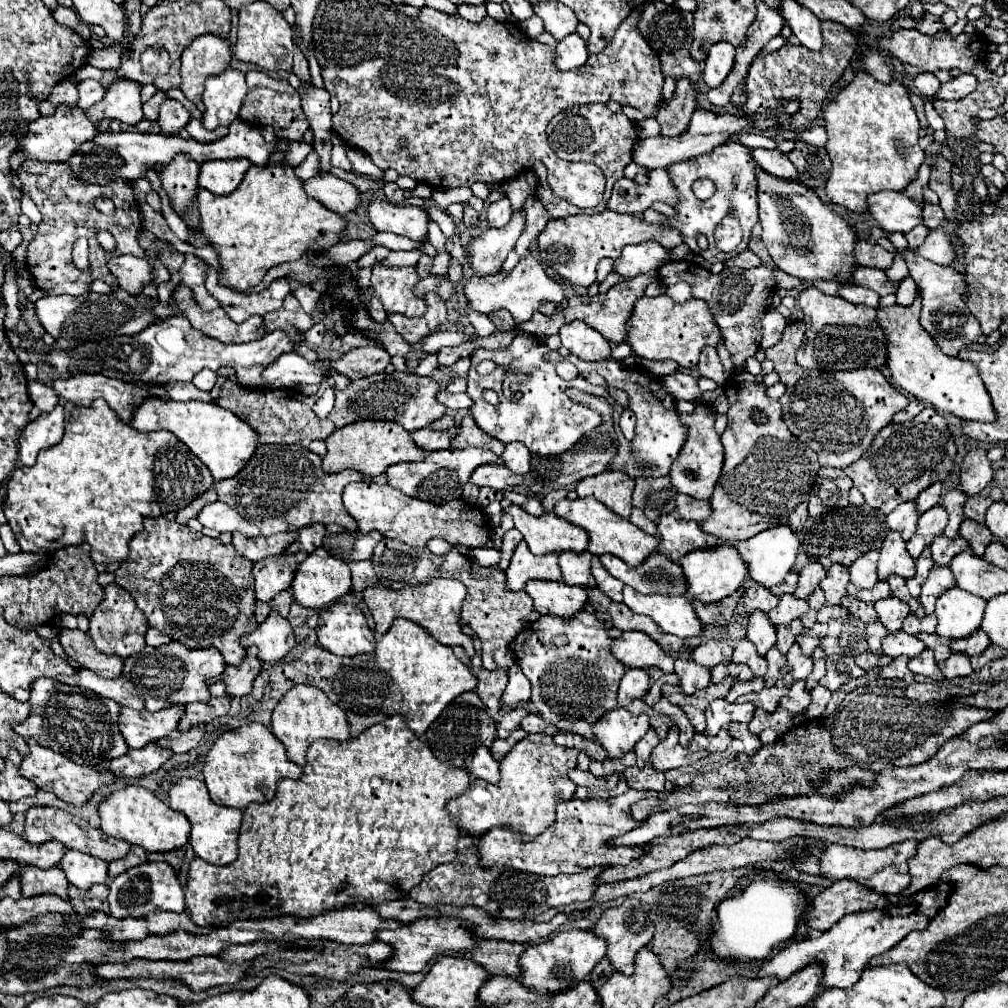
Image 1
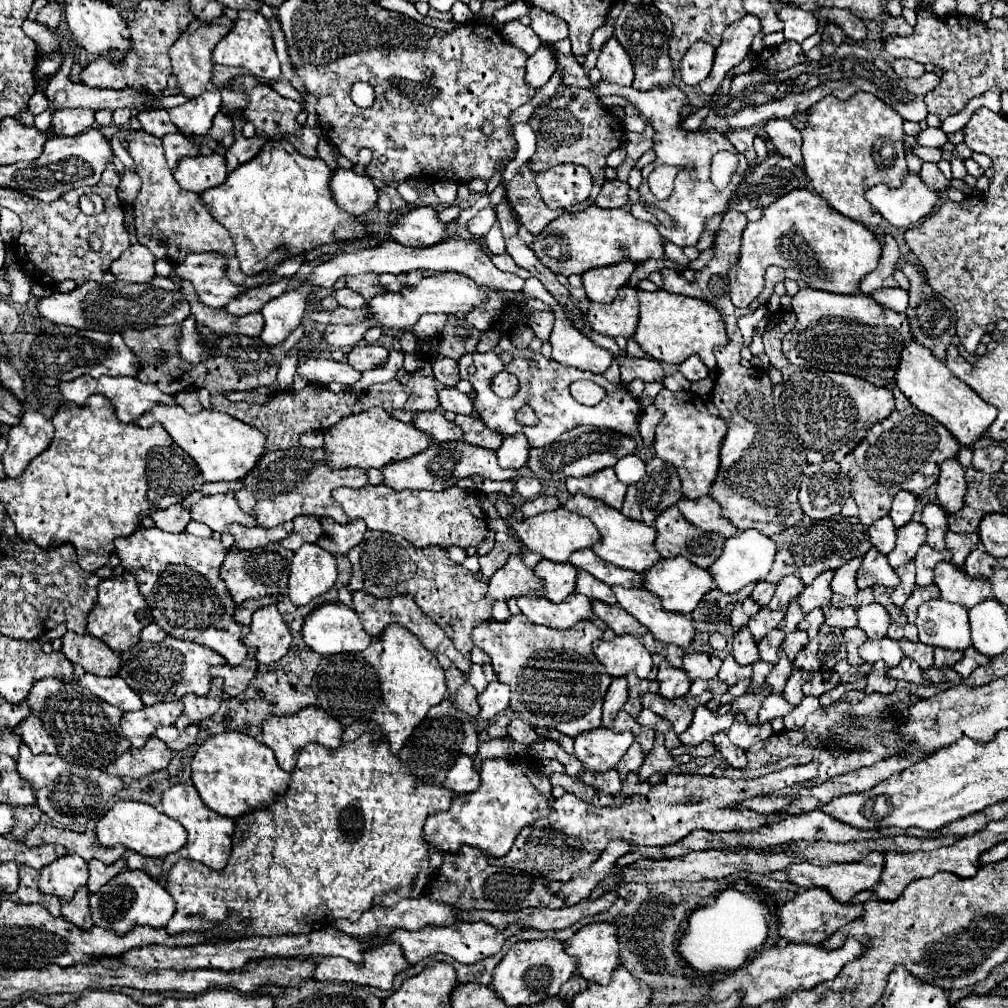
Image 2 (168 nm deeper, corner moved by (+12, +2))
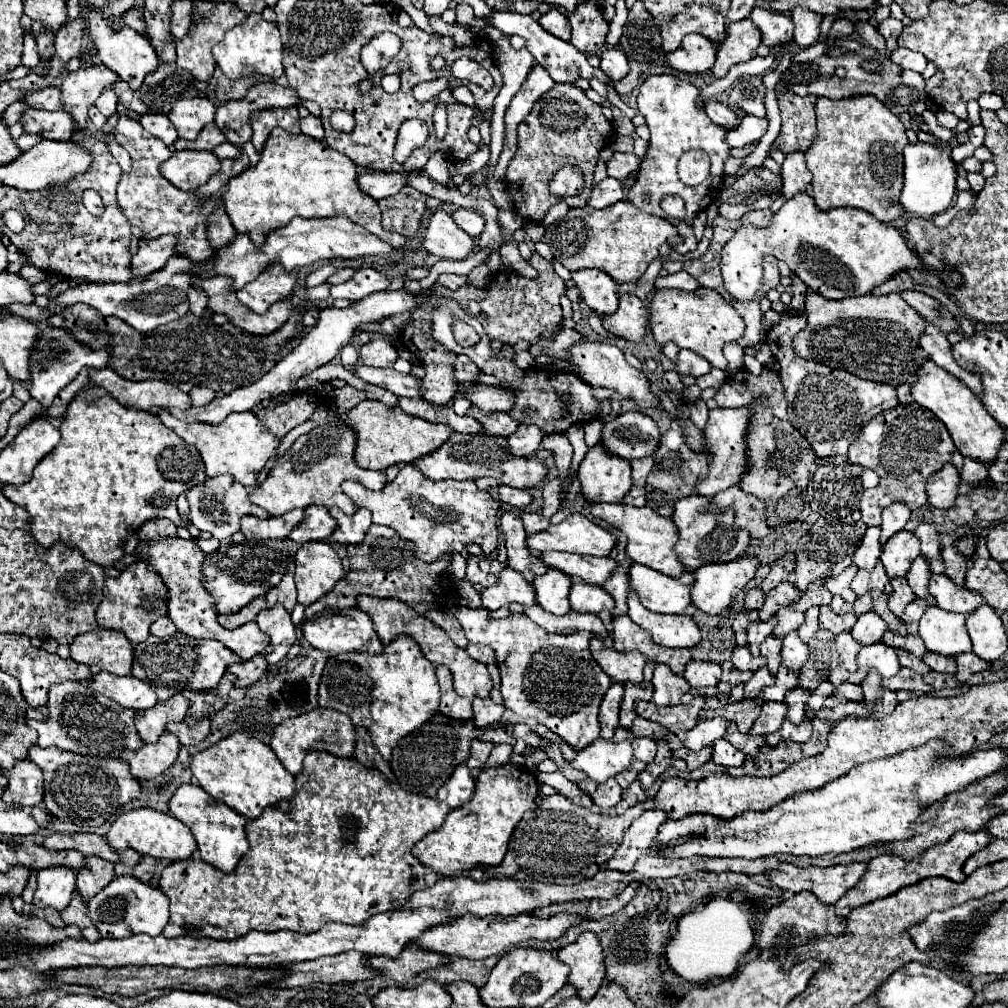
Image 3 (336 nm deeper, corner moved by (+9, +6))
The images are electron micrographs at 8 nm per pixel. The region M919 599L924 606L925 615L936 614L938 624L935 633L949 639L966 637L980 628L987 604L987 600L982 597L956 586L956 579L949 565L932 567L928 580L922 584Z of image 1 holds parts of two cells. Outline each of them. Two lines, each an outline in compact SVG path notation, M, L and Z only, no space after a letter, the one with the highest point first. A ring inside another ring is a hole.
M935 565L935 567L932 567L928 580L922 584L919 595L925 615L935 614L936 601L940 595L954 586L956 586L956 579L949 565Z
M958 586L951 587L940 595L935 605L935 614L938 624L935 633L949 639L963 638L971 635L980 628L987 600L968 591L963 591Z

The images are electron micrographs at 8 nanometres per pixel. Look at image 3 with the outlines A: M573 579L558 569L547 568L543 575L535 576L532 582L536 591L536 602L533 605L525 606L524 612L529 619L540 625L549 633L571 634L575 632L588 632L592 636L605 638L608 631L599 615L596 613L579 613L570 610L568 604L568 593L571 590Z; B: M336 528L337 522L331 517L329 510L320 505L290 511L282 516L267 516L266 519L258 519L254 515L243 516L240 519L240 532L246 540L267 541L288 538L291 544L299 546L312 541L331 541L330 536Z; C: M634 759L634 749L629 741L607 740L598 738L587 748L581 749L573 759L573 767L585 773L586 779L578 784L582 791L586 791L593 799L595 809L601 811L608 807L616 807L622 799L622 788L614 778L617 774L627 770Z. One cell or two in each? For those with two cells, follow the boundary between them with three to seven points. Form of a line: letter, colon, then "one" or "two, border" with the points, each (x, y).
A: two, border (536, 601), (541, 607), (554, 614), (559, 615), (570, 610)
B: two, border (304, 510), (302, 519), (290, 531), (287, 535), (288, 537)
C: two, border (586, 778), (589, 777), (596, 782), (602, 782), (609, 777), (613, 778)

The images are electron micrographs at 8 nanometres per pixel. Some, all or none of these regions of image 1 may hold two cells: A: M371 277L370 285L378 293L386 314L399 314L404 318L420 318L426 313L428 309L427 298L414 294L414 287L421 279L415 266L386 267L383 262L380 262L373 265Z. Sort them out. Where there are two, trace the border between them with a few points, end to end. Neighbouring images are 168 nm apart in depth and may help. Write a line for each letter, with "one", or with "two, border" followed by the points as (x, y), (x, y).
A: one

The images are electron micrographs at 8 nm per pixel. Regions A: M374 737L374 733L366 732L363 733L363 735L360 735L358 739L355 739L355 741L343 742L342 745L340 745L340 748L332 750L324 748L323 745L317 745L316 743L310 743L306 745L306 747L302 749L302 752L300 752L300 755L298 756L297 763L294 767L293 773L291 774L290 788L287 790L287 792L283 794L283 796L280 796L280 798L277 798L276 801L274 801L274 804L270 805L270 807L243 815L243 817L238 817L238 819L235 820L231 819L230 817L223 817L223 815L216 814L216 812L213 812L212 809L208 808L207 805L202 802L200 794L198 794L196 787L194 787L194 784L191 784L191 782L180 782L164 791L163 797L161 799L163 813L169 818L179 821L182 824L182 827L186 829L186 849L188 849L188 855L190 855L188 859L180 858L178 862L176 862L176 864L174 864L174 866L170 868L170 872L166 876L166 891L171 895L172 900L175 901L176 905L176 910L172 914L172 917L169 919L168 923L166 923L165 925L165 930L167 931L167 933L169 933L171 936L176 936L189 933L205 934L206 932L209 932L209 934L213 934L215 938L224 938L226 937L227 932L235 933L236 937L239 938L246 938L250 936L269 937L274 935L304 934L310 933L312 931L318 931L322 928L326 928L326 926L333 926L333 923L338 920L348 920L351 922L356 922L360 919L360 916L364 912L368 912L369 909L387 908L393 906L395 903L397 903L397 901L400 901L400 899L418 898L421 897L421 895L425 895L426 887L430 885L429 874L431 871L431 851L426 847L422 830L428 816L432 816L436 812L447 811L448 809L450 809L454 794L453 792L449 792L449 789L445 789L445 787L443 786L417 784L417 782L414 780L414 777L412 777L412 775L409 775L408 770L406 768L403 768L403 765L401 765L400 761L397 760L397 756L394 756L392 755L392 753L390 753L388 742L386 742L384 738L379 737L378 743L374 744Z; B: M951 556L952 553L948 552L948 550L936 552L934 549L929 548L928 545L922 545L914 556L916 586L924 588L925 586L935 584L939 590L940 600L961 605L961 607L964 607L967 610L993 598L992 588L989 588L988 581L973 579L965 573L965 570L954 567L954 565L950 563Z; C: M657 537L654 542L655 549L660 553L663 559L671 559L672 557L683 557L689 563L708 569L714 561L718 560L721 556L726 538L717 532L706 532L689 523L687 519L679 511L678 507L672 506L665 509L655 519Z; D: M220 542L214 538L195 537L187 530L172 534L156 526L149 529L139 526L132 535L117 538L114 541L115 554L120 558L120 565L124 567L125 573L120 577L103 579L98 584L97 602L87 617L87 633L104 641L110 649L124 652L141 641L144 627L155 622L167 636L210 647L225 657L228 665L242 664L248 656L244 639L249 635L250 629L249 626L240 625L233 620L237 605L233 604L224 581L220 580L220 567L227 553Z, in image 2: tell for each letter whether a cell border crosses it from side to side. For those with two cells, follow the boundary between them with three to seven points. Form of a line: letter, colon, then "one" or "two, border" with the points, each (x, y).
A: two, border (235, 820), (230, 853), (227, 862), (222, 868), (214, 870), (202, 862), (189, 858)
B: two, border (949, 562), (941, 561), (933, 569), (933, 583)
C: one
D: two, border (125, 572), (128, 570), (135, 577), (139, 592), (145, 598), (154, 621)

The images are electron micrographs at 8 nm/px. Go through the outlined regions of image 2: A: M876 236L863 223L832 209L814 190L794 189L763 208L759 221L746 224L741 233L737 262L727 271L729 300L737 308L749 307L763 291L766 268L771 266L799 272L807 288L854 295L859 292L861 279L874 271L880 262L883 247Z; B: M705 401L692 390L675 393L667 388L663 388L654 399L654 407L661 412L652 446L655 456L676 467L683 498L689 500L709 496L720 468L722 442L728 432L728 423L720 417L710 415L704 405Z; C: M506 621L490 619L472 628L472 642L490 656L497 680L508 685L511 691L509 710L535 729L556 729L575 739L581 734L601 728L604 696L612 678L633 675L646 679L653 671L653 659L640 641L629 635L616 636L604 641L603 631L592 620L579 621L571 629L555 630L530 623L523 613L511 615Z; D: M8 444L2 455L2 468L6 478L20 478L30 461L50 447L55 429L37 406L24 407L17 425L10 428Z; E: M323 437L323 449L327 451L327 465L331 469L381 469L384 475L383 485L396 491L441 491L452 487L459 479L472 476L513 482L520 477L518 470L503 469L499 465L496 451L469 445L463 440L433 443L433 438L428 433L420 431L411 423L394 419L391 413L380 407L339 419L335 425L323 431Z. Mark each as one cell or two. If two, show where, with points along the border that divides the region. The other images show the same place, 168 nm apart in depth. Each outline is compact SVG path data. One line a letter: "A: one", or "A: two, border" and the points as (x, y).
A: one
B: one
C: two, border (602, 640), (596, 640), (591, 645), (591, 651), (604, 670), (613, 677)
D: one
E: two, border (432, 441), (418, 454), (395, 460), (381, 470)

